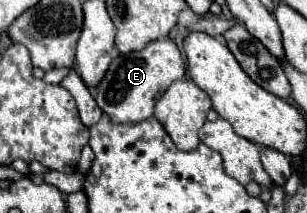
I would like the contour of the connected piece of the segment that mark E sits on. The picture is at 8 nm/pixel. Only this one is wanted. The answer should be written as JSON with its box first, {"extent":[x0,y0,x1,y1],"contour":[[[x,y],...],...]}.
{"extent":[96,38,186,124],"contour":[[[170,38],[154,40],[140,52],[122,54],[112,60],[106,76],[96,86],[96,104],[98,108],[116,124],[134,124],[152,116],[158,98],[168,90],[174,80],[184,78],[186,64]]]}

